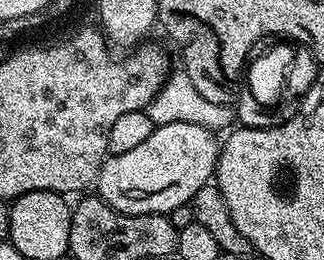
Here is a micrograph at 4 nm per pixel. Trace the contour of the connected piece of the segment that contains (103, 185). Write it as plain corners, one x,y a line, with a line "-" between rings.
176,122
158,126
151,132
151,136
147,136
147,140
143,140
143,144
138,144
131,152
106,157
100,163
95,183
96,193
108,206
124,214
172,215
173,210
180,206
188,207
199,188
210,185
217,168
218,149
218,135
199,124

